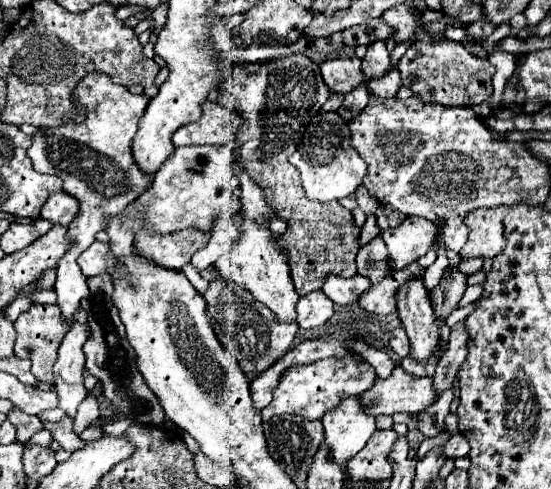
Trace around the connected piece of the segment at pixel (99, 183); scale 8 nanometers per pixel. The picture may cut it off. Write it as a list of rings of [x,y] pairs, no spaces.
[[[88,73],[74,89],[74,105],[80,105],[86,113],[82,123],[68,121],[56,127],[46,127],[42,133],[38,131],[32,135],[32,145],[28,149],[34,169],[60,177],[62,189],[80,203],[78,215],[74,217],[72,225],[68,225],[68,237],[74,239],[74,247],[58,261],[54,285],[54,291],[58,293],[58,307],[64,317],[72,321],[76,309],[80,307],[80,299],[88,295],[86,277],[98,275],[114,265],[108,253],[108,243],[96,241],[96,233],[104,229],[102,217],[108,213],[120,213],[128,203],[132,203],[142,191],[150,187],[150,179],[138,167],[134,167],[130,153],[136,125],[146,111],[148,97],[132,95],[126,87],[112,83],[110,77],[102,73]]]

